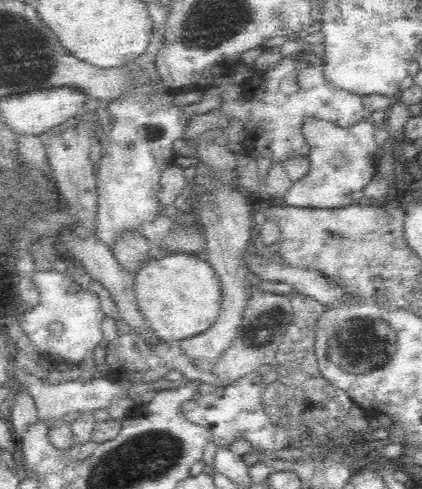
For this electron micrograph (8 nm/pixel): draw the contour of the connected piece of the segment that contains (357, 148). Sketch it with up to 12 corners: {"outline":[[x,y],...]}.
{"outline":[[371,118],[301,128],[310,168],[283,197],[293,207],[357,202],[381,149]]}

